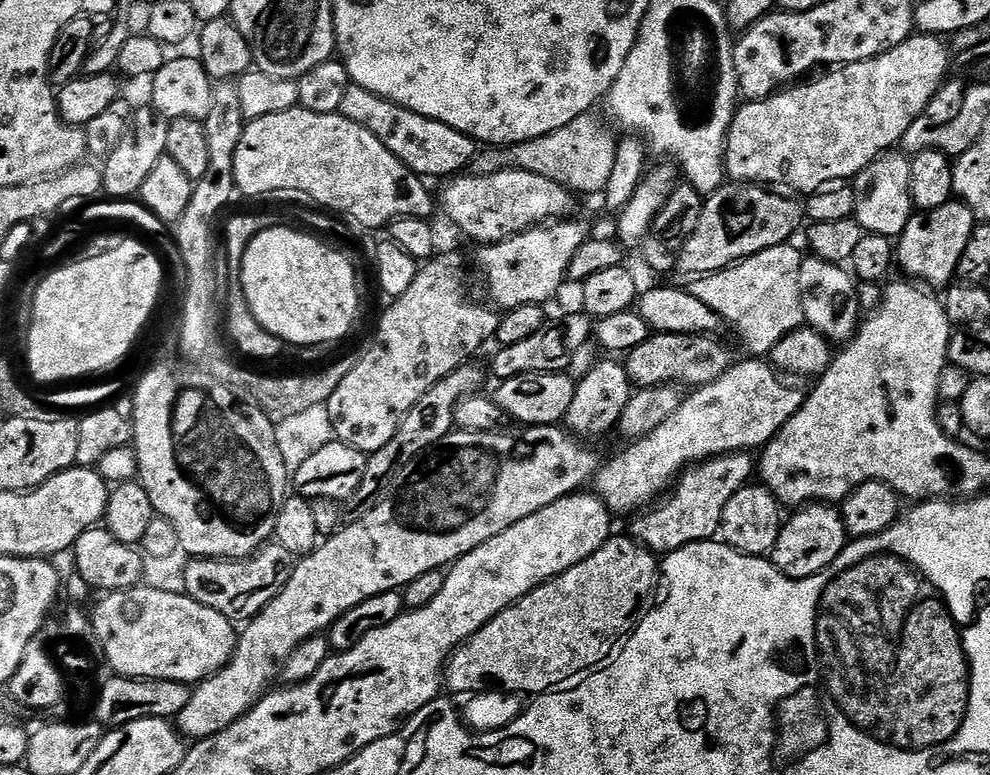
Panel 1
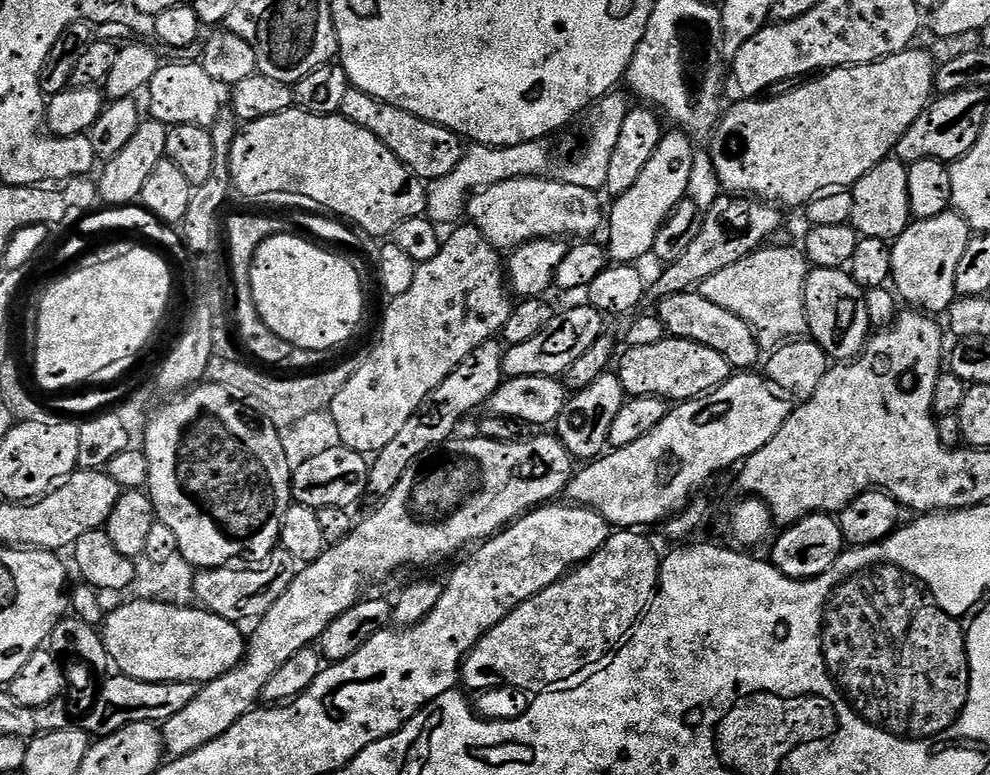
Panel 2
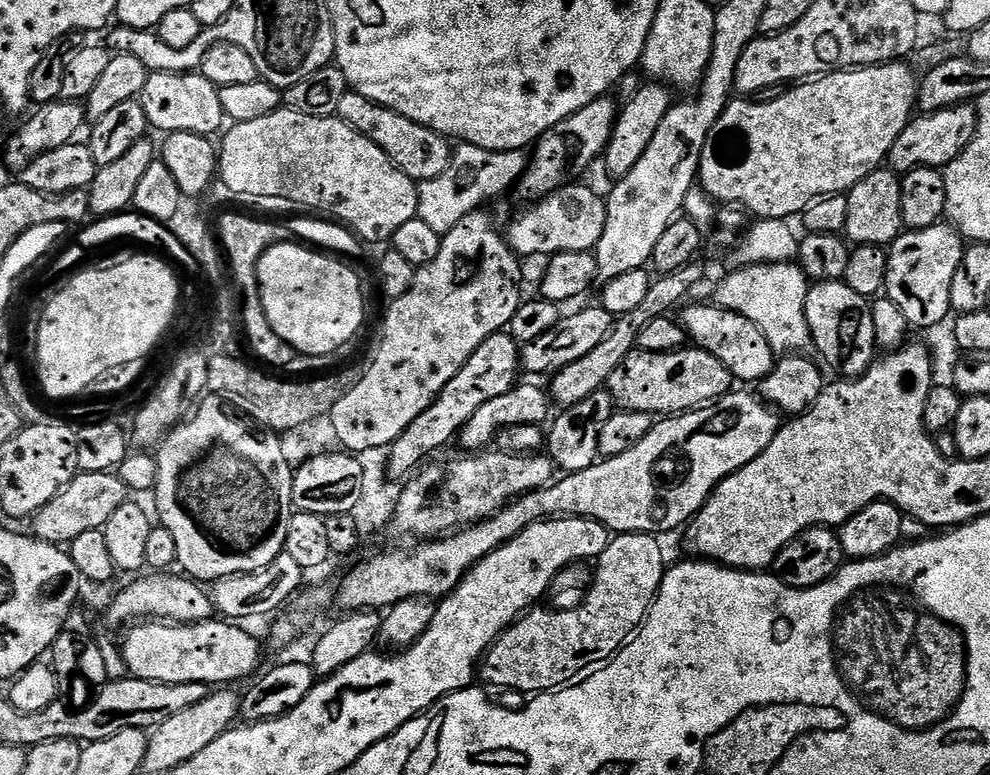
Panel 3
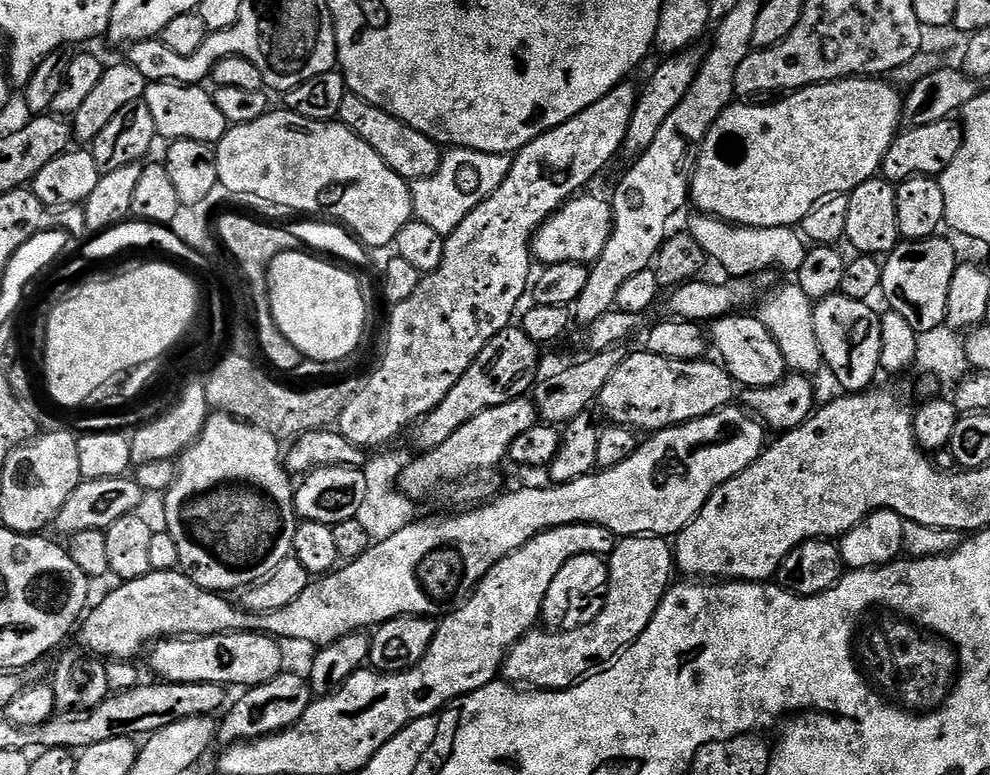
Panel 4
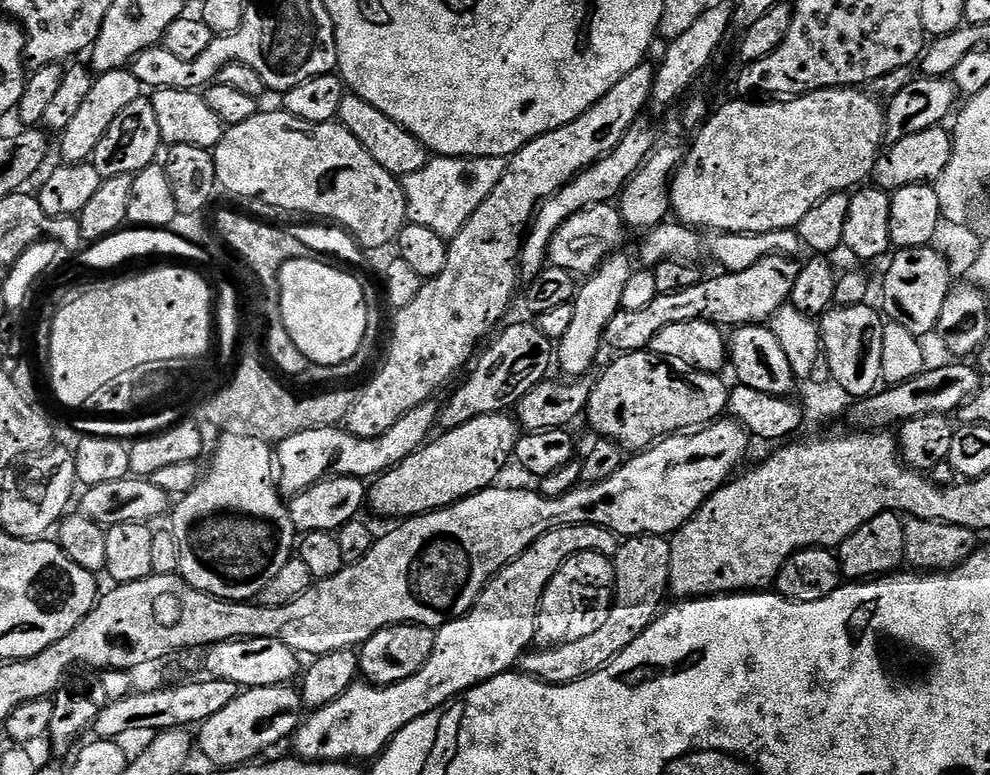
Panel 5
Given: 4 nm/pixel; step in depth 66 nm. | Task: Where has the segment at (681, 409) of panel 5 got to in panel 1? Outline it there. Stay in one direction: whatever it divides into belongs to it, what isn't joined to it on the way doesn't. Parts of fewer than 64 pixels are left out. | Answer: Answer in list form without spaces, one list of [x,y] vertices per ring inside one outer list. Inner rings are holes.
[[[659,334],[649,335],[646,342],[639,344],[626,356],[628,377],[633,385],[641,388],[653,388],[659,384],[679,385],[680,380],[692,384],[688,386],[703,386],[722,378],[734,363],[734,357],[728,353],[728,348],[715,335],[699,336],[690,334]]]

